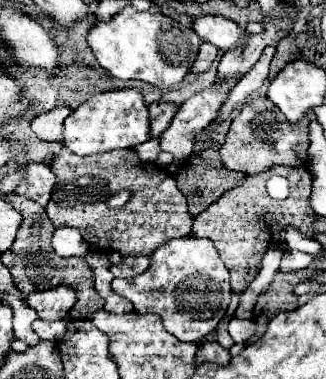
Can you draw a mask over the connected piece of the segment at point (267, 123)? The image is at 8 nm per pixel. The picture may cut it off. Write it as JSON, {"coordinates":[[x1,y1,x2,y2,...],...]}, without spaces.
{"coordinates":[[259,97,249,103,237,113,233,119,225,143,221,145,219,153,223,165,227,169,243,171,245,175,255,175,271,165,305,165,307,161,307,147,309,147,309,117,301,117,297,123,289,123,281,111,267,99]]}

